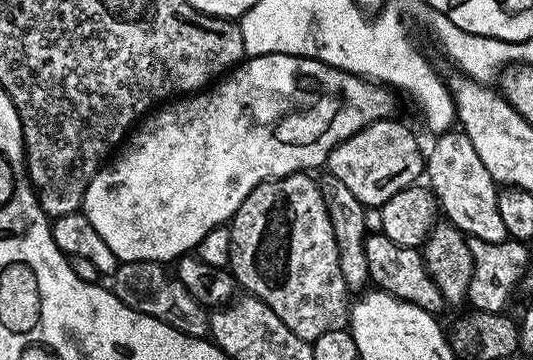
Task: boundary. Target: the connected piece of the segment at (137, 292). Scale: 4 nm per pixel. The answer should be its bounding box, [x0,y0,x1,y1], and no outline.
[109,262,209,337]

